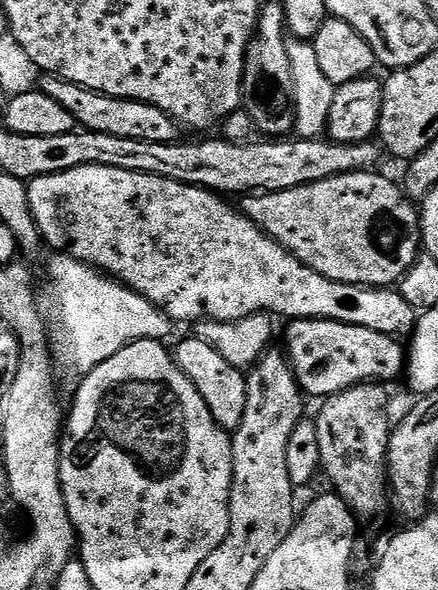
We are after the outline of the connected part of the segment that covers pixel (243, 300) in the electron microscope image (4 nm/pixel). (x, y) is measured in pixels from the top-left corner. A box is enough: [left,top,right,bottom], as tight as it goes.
[28,165,416,335]

